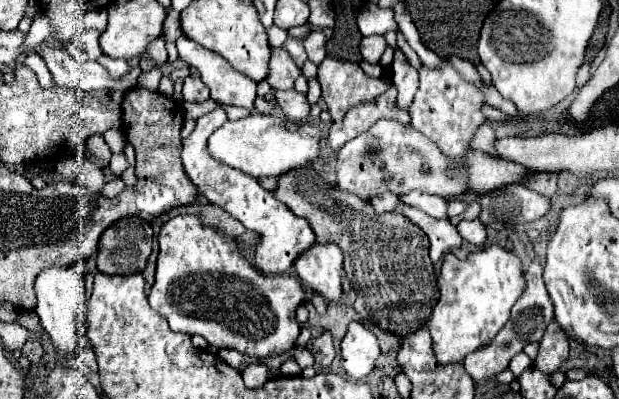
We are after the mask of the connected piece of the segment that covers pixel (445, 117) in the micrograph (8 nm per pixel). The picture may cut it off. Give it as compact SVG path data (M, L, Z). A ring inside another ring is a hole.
M443 62L441 70L421 68L421 82L415 94L415 100L409 108L411 126L433 140L449 158L463 156L469 148L469 140L473 132L483 124L485 116L479 112L479 106L485 102L483 94L469 82L465 82L449 64Z

